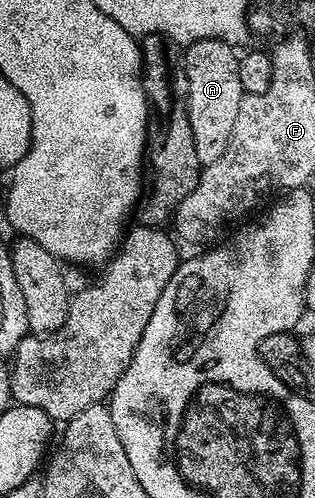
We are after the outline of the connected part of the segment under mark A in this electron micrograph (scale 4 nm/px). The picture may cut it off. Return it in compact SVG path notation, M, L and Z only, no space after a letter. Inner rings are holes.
M218 39L195 41L183 53L182 72L186 78L186 104L190 131L194 135L194 151L198 151L201 166L206 166L222 159L222 151L226 151L234 131L238 106L246 92L240 78L241 58L233 46Z

